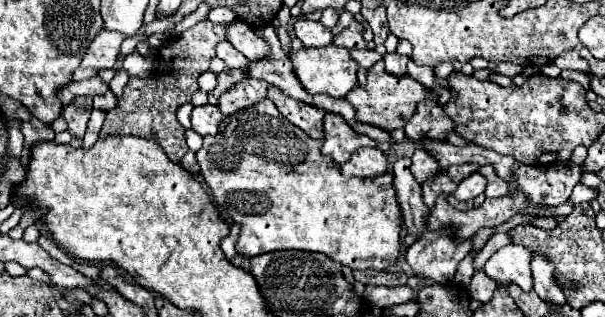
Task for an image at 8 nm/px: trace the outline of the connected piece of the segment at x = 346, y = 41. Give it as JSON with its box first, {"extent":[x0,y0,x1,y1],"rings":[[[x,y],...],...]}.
{"extent":[334,20,366,50],"rings":[[[354,20],[340,36],[334,38],[334,46],[364,50],[364,48],[366,48],[366,42],[364,42],[364,38],[362,38],[362,32],[364,32],[364,26]]]}

